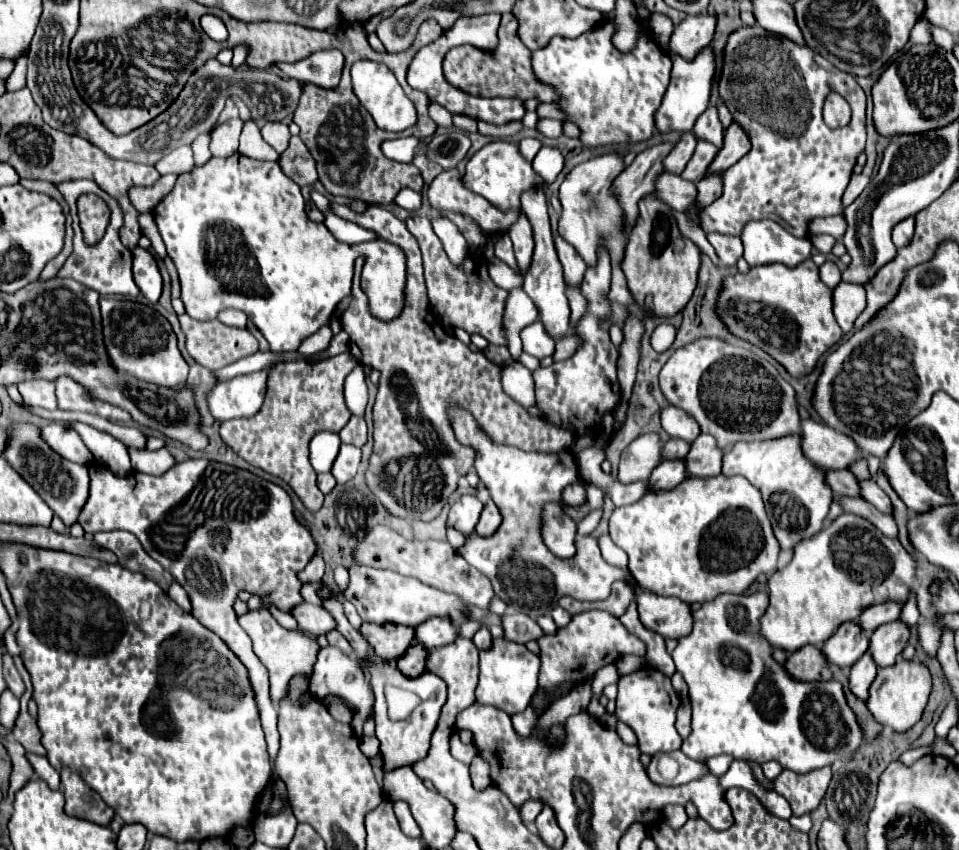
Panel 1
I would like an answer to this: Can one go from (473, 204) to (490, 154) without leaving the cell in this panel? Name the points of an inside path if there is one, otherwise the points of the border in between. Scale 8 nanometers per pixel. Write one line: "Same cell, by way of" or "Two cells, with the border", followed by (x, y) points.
Two cells, with the border (462, 175), (463, 185), (470, 192), (483, 196), (497, 209), (500, 209), (500, 212), (506, 213), (520, 210)

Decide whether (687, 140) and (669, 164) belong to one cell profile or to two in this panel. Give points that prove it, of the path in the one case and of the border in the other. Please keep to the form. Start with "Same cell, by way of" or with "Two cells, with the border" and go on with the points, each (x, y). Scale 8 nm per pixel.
Same cell, by way of (677, 152)

